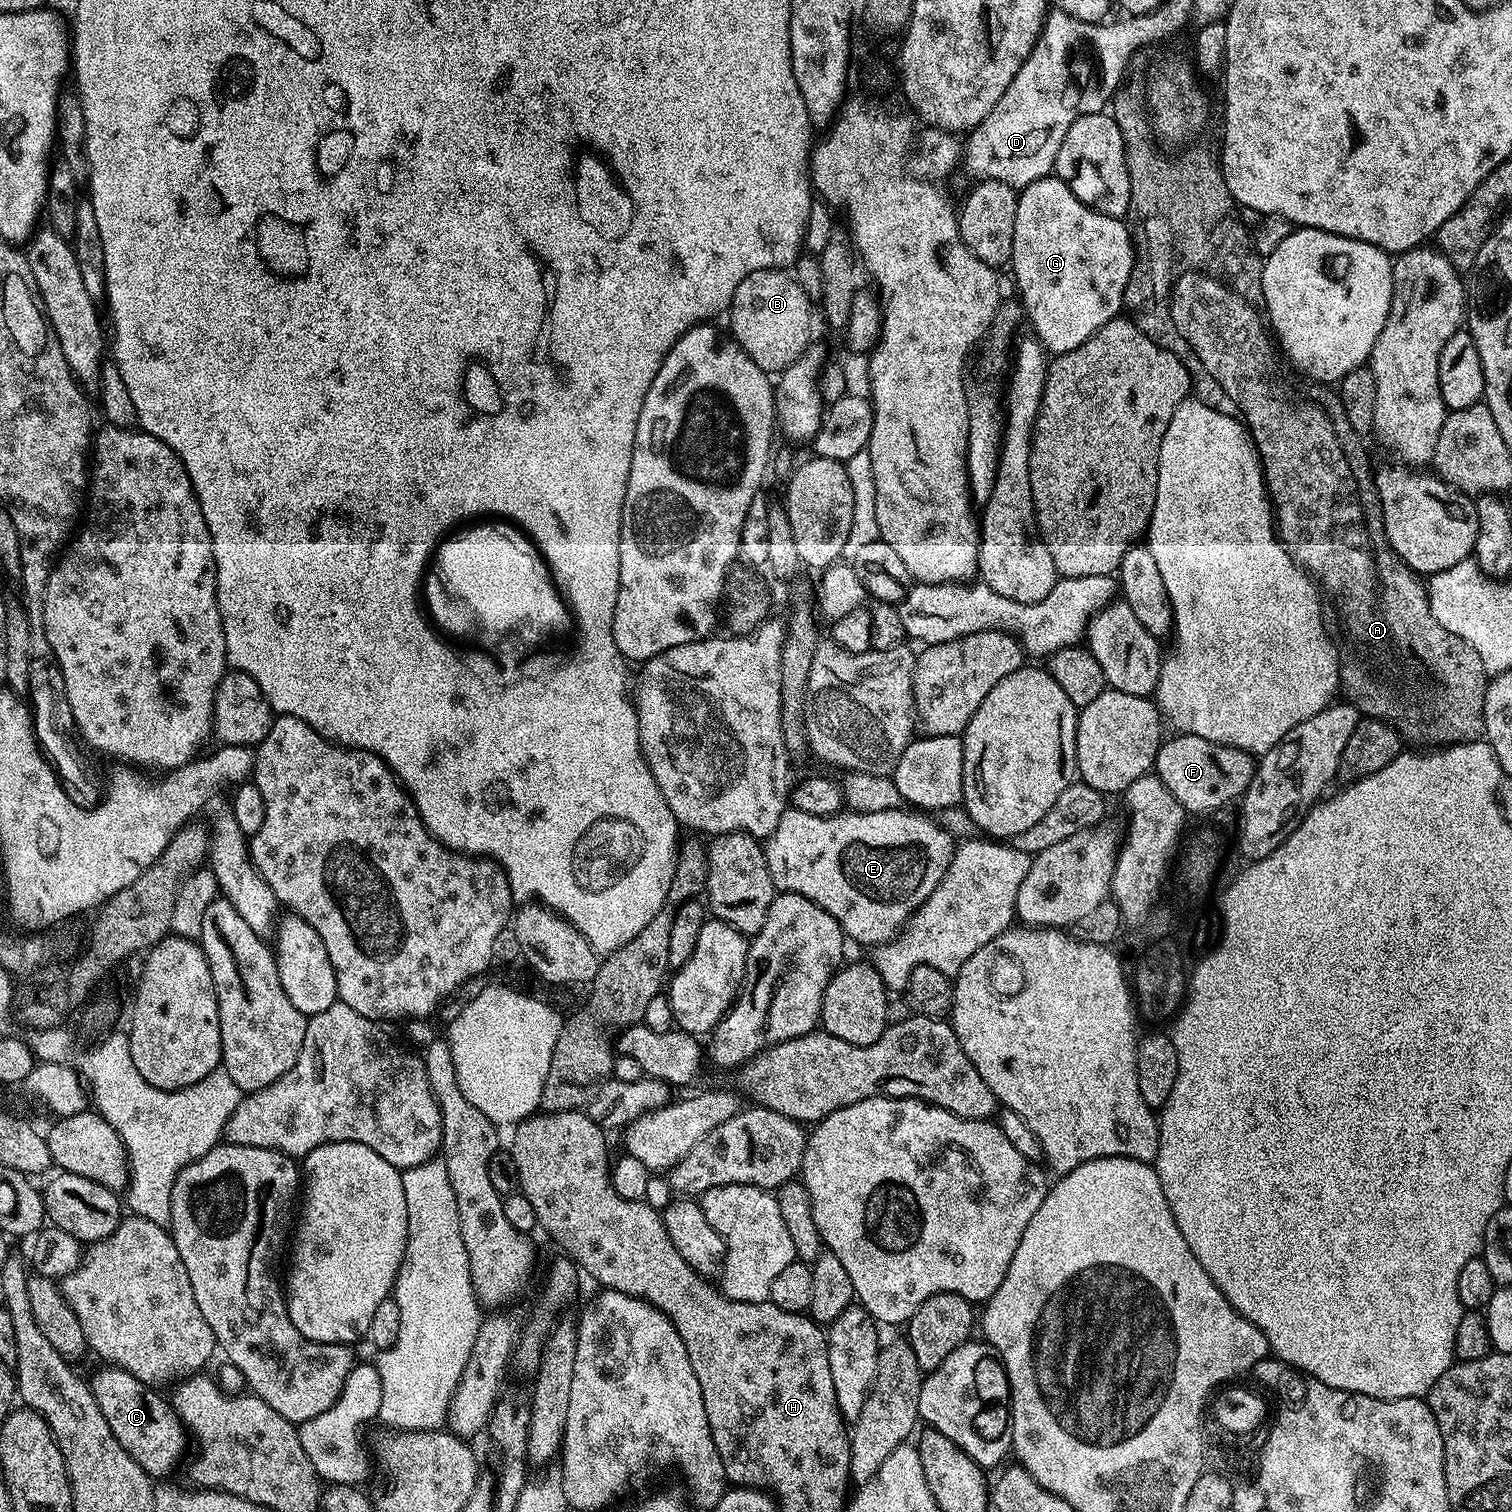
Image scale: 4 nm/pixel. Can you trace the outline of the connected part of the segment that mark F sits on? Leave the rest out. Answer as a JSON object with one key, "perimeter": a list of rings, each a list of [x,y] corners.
{"perimeter":[[[1172,734],[1169,740],[1167,737],[1161,743],[1154,765],[1155,776],[1170,790],[1170,794],[1174,794],[1174,798],[1178,798],[1188,814],[1212,812],[1232,799],[1243,797],[1252,781],[1253,771],[1254,760],[1249,753],[1187,734]]]}

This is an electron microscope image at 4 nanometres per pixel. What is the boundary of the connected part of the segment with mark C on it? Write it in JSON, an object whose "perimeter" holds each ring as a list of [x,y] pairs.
{"perimeter":[[[111,1366],[101,1369],[90,1376],[92,1393],[114,1438],[122,1442],[122,1450],[126,1450],[126,1454],[130,1454],[130,1458],[134,1458],[134,1462],[138,1462],[138,1466],[153,1478],[174,1471],[184,1451],[190,1448],[190,1437],[171,1403],[165,1397],[163,1400],[153,1385],[138,1382],[138,1378],[126,1370]]]}

